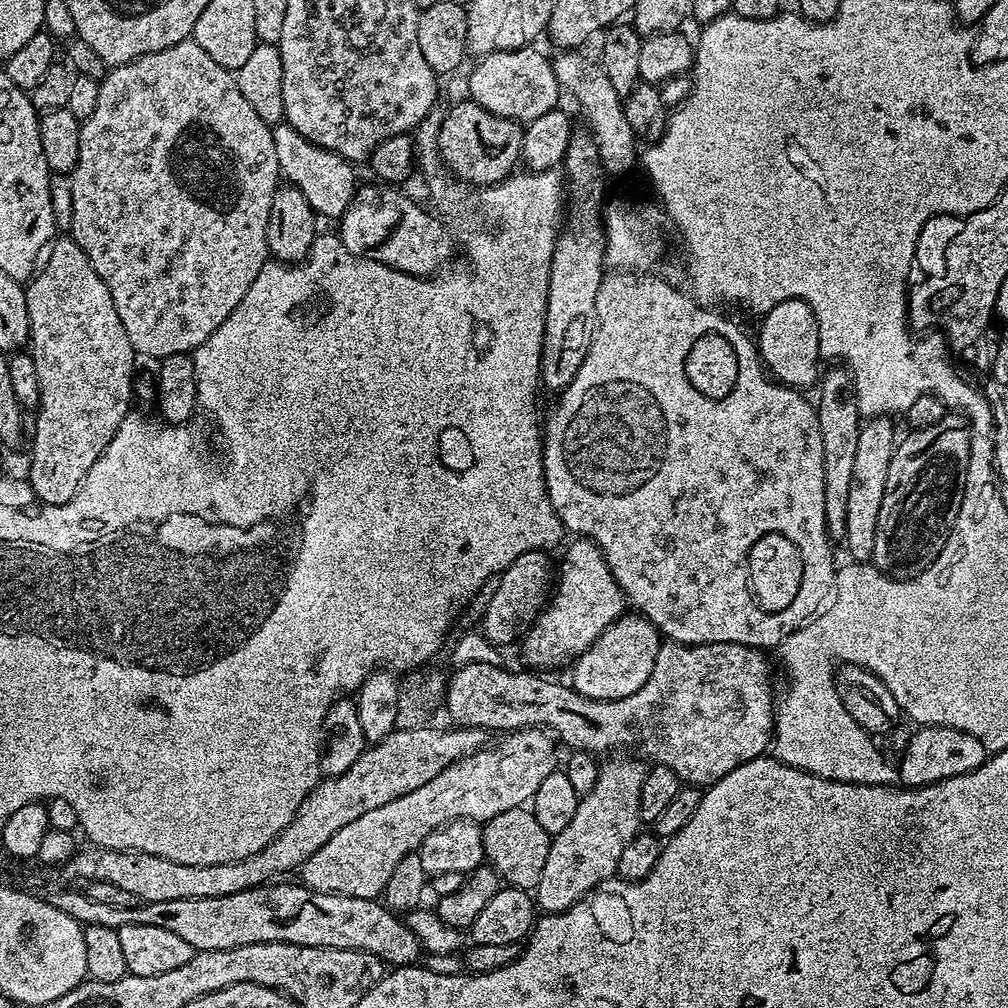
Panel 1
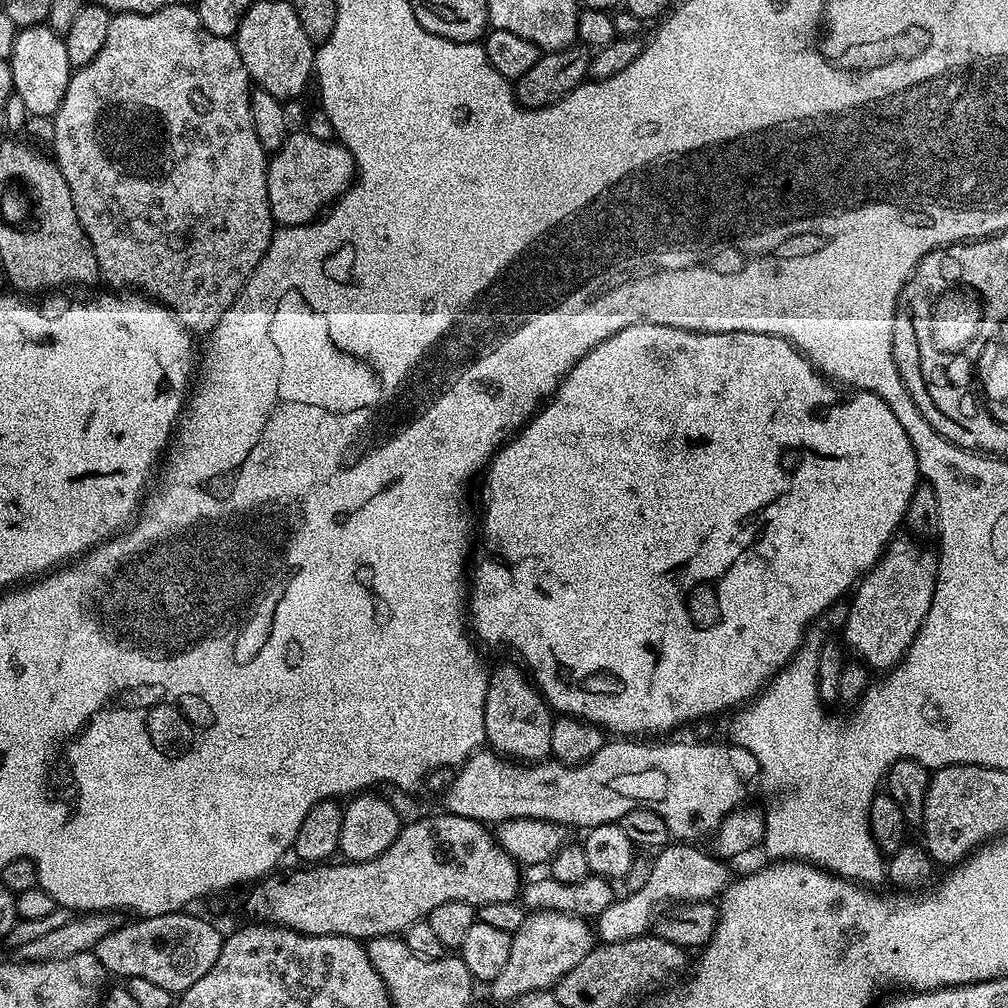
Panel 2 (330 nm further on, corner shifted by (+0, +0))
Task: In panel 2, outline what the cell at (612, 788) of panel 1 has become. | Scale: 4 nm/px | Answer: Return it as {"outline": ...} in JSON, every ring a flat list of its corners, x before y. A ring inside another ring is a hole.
{"outline":[[547,910,525,915,520,928,512,932,510,958,502,966,502,974,491,981,493,998,513,1002,527,992,551,989,557,980,582,962,593,944,594,932,585,917]]}

